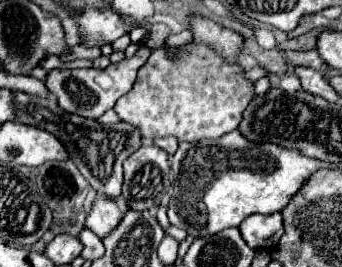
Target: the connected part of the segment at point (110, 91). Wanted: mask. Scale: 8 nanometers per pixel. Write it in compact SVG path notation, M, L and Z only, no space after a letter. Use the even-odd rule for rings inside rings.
M144 46L132 58L124 58L118 64L110 64L108 68L74 68L74 70L50 70L46 76L48 90L58 98L62 110L70 114L78 114L84 118L100 118L106 110L114 108L116 100L132 90L136 82L138 68L148 60L150 50Z

